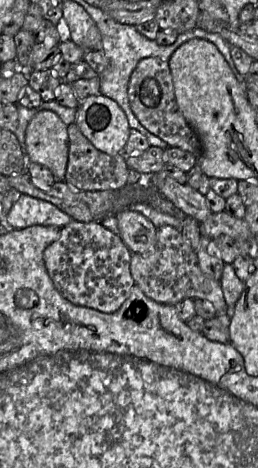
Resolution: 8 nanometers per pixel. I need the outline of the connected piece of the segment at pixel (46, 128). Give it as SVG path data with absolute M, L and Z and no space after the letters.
M42 110L26 129L27 161L51 170L55 181L64 181L68 163L67 125L53 111Z

